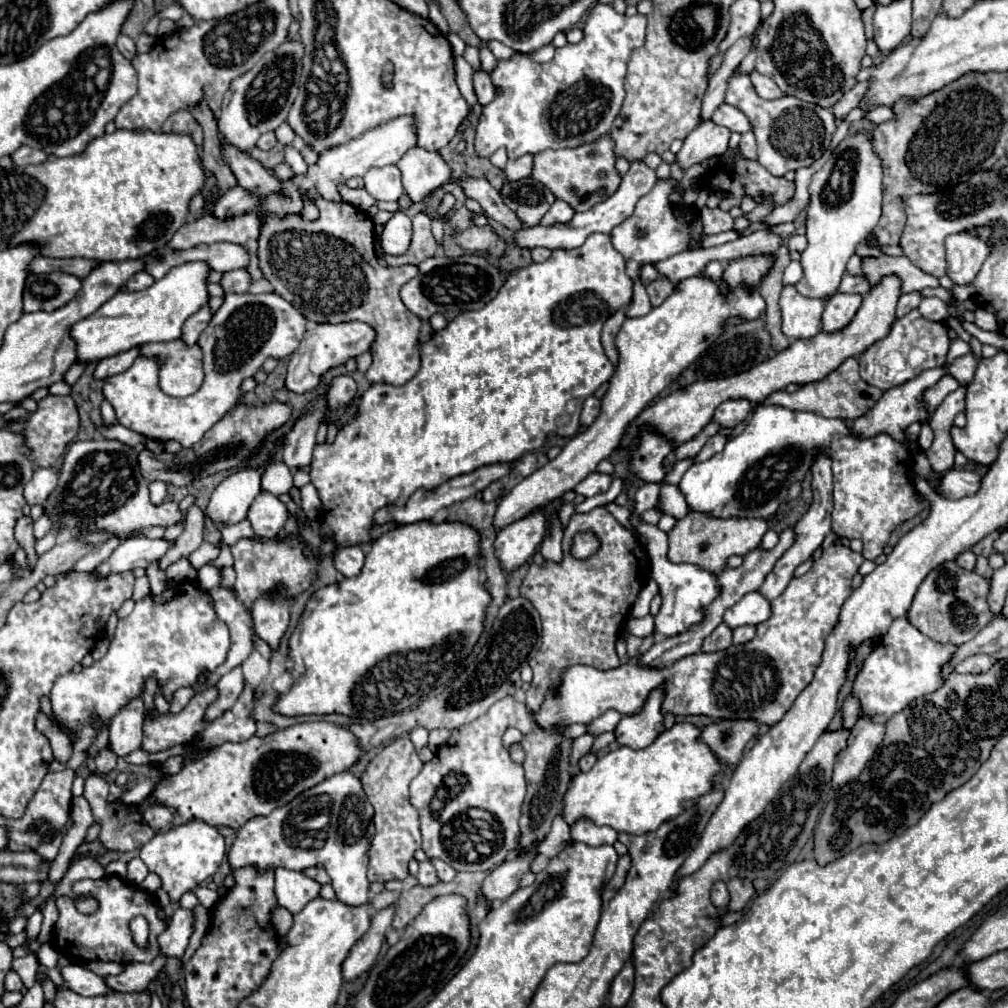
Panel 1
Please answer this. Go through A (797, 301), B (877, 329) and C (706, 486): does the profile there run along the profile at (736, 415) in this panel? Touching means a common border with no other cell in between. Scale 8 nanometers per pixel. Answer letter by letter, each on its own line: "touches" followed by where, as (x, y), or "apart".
A: apart
B: touches (730, 400)
C: touches (752, 413)

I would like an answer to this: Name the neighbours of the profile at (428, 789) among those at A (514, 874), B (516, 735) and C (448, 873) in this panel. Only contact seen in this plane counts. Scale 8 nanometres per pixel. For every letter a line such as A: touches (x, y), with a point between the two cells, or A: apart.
A: touches (497, 865)
B: touches (505, 732)
C: touches (445, 862)

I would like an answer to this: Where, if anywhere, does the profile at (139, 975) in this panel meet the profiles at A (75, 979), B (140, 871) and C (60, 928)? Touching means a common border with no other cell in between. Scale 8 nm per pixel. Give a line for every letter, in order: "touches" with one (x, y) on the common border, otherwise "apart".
A: touches (106, 984)
B: apart
C: touches (144, 962)

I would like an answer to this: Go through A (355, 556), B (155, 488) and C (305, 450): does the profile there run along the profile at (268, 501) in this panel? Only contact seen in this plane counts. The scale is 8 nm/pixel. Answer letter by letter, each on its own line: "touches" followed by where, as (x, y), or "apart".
A: apart
B: apart
C: apart

